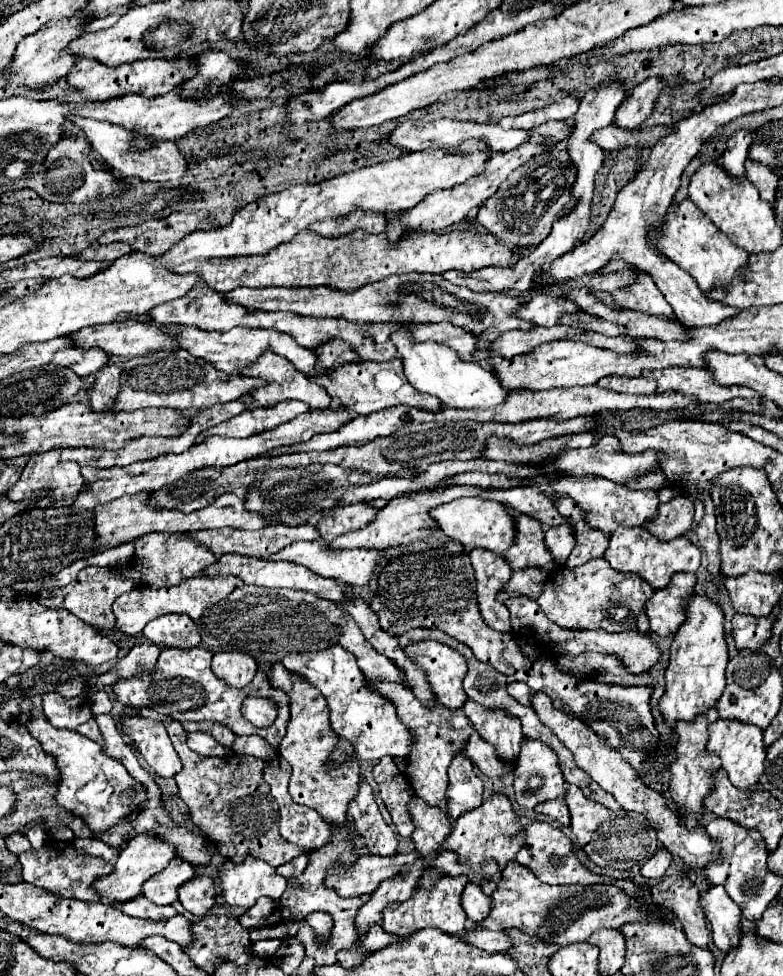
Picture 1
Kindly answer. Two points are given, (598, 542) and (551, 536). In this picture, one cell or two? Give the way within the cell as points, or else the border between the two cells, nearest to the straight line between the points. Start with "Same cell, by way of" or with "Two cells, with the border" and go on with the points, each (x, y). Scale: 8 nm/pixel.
Two cells, with the border (564, 565), (565, 562), (568, 560), (568, 557), (570, 556), (572, 549), (574, 549), (574, 547), (576, 546), (576, 534), (573, 530), (572, 523)

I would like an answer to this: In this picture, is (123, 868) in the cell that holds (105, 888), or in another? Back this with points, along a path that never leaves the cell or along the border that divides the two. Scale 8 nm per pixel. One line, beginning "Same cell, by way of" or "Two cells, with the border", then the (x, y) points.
Same cell, by way of (114, 879)

